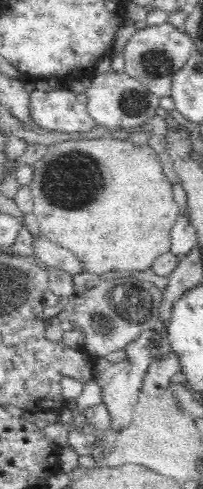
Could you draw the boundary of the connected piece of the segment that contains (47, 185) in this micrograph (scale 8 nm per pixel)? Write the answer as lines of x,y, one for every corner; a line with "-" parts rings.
104,136
96,139
73,139
57,142
47,146
47,153
34,164
34,178
31,184
31,197
34,201
33,214
38,222
42,235
46,235
50,240
68,249
81,262
82,274
106,274
112,272
119,277
128,275
130,272
142,272
148,270
154,261
162,254
170,252
172,240
172,228
180,216
178,205
173,195
173,185
167,180
162,172
158,154
148,147
135,145
128,137
112,138

